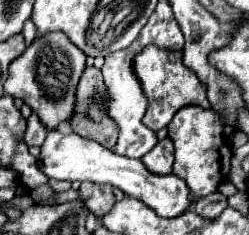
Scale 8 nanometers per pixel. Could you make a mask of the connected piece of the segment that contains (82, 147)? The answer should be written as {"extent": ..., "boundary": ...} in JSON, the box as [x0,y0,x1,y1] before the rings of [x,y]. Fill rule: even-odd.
{"extent":[38,129,188,217],"boundary":[[[52,129],[42,143],[42,153],[38,157],[38,165],[46,177],[64,179],[64,181],[92,181],[92,183],[108,183],[118,187],[130,197],[136,197],[156,209],[162,217],[176,217],[188,209],[188,187],[180,177],[174,175],[156,175],[148,171],[140,159],[118,155],[96,141],[84,139],[78,133],[62,135],[58,129]]]}

